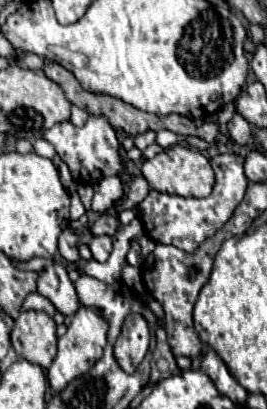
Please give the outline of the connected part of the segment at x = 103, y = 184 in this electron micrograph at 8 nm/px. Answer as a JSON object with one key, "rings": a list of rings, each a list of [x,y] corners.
{"rings":[[[118,176],[102,178],[96,184],[96,190],[94,190],[92,210],[94,212],[104,212],[104,210],[112,208],[122,196],[124,196],[124,186],[122,186],[122,180]]]}

